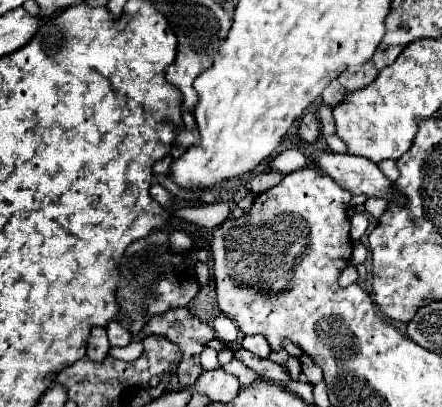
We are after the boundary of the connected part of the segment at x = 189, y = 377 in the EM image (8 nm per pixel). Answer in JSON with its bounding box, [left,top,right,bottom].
[138,308,214,390]

